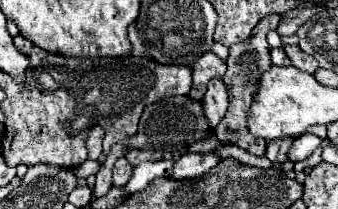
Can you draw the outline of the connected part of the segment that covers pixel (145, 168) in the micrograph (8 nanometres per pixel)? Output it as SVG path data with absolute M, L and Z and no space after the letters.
M158 161L158 163L140 163L134 167L134 173L130 177L130 181L122 187L128 193L138 193L142 189L146 189L146 185L156 179L156 177L168 177L170 175L170 167L174 165L174 161Z

